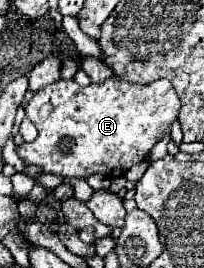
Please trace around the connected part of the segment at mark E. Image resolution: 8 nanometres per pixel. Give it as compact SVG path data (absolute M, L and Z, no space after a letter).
M111 75L103 83L91 83L87 87L59 79L49 87L41 87L31 97L27 117L39 135L33 143L17 147L17 153L25 163L41 167L43 173L79 179L95 173L119 177L147 159L153 145L169 133L179 107L181 101L167 79L151 85L135 85Z

